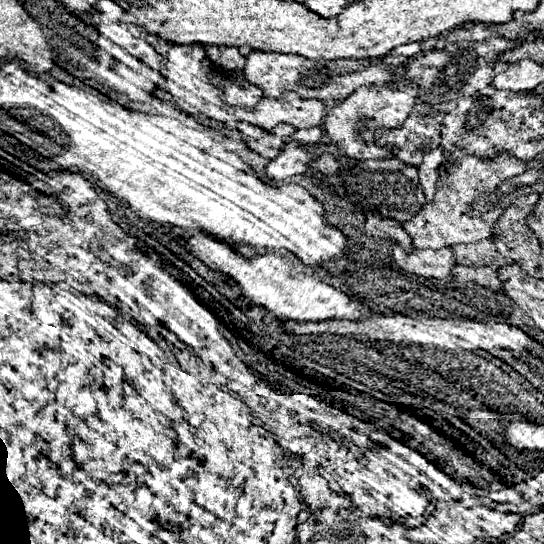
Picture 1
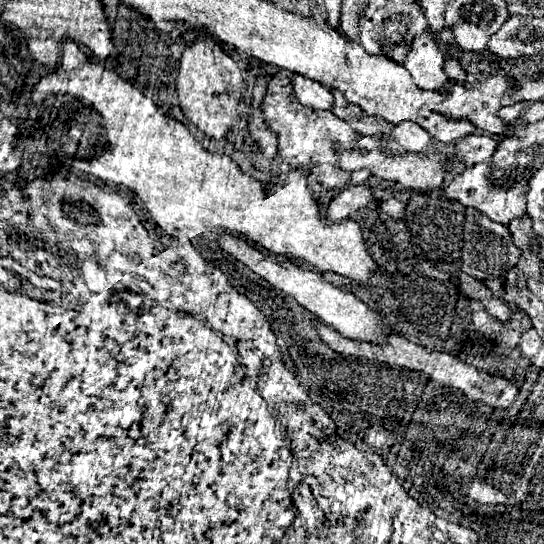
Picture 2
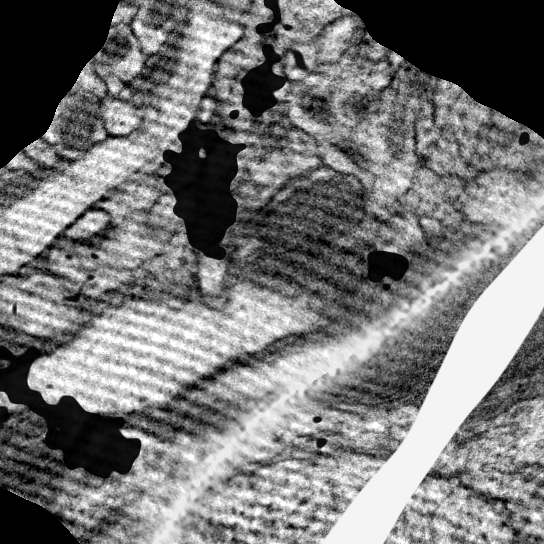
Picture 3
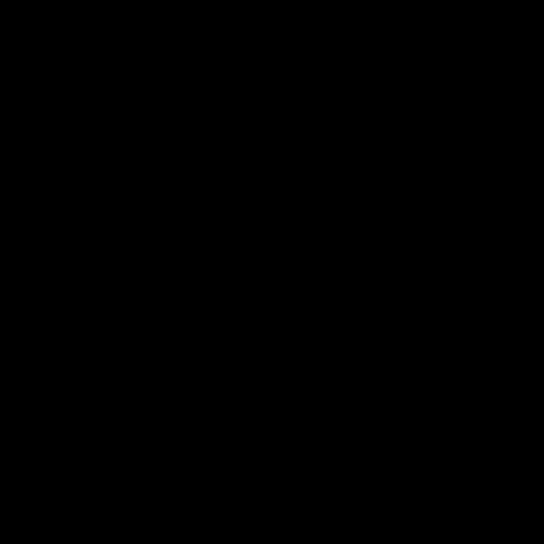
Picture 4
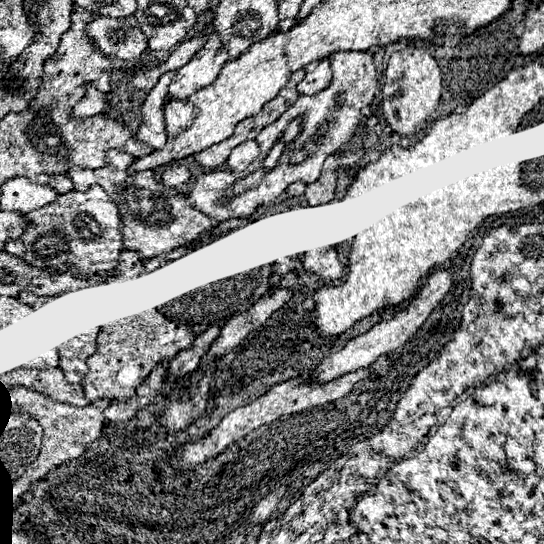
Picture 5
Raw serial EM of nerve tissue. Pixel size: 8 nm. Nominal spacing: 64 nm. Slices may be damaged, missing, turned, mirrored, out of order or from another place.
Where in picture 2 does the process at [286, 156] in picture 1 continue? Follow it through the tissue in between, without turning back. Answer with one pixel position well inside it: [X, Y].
[351, 199]

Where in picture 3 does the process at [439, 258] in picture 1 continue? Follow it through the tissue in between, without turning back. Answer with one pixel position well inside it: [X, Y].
[409, 229]

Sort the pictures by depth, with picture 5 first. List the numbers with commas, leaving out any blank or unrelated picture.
5, 2, 3, 1

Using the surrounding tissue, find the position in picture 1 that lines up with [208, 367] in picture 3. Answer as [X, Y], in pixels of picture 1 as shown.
[202, 226]

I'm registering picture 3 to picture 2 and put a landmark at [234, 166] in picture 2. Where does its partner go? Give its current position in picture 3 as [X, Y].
[115, 317]

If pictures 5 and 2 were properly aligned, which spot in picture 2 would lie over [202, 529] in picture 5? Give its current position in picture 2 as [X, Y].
[438, 446]

